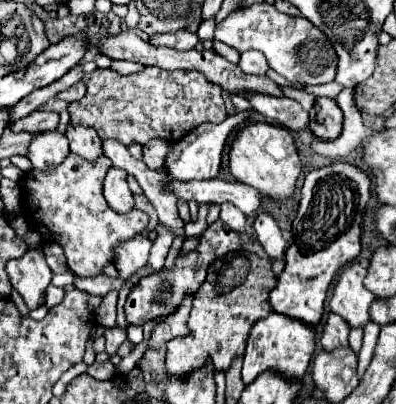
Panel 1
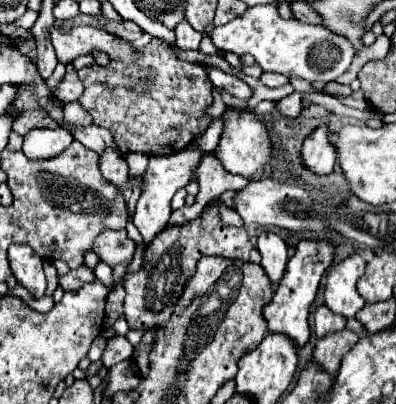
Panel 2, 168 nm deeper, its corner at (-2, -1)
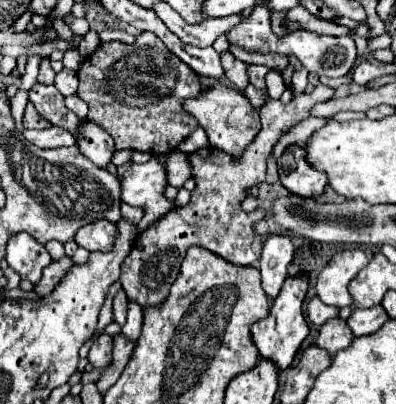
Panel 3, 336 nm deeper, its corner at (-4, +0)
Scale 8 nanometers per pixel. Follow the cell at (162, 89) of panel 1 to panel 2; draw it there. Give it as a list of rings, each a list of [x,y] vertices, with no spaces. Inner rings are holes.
[[[153,39],[143,51],[125,65],[119,59],[109,57],[107,65],[89,65],[79,71],[79,79],[83,83],[83,95],[79,97],[79,103],[91,113],[93,123],[97,127],[105,127],[111,131],[115,145],[123,153],[145,153],[145,155],[173,155],[183,151],[195,137],[199,137],[207,127],[209,119],[205,117],[205,109],[213,103],[213,85],[207,79],[205,71],[197,63],[181,61],[167,43],[161,39]]]

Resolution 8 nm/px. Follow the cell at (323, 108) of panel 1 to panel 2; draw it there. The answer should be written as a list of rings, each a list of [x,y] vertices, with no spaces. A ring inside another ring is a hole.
[[[327,127],[313,131],[301,145],[301,161],[315,175],[329,175],[335,167],[335,147],[329,141]]]

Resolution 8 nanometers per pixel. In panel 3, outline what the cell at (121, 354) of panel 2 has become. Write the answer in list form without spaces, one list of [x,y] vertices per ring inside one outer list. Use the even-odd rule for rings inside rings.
[[[101,334],[99,340],[91,346],[87,358],[95,368],[103,368],[113,360],[111,352],[113,352],[113,338],[109,334]]]

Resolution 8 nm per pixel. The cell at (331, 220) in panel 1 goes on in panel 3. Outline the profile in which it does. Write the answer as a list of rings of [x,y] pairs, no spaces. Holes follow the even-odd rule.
[[[301,272],[297,276],[289,276],[285,280],[279,296],[273,300],[269,316],[251,326],[251,336],[253,336],[253,342],[259,350],[259,354],[263,358],[273,360],[281,370],[285,370],[293,362],[297,350],[301,348],[303,340],[309,334],[309,326],[303,318],[303,300],[307,296],[307,290],[309,290],[309,276],[305,272]]]

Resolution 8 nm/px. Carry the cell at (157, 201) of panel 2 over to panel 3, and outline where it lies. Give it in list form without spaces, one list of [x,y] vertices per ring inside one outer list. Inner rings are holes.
[[[151,156],[151,160],[145,164],[131,164],[131,168],[123,174],[123,202],[143,208],[145,212],[139,222],[139,230],[147,230],[153,222],[175,208],[175,204],[165,198],[167,186],[167,168],[157,156]]]

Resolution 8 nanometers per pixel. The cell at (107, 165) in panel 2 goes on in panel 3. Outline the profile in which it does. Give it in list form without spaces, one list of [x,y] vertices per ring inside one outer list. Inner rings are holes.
[[[83,122],[83,126],[79,128],[79,150],[81,154],[85,154],[91,162],[95,162],[101,168],[107,168],[111,164],[111,158],[115,154],[115,142],[113,138],[97,124],[93,122]]]

